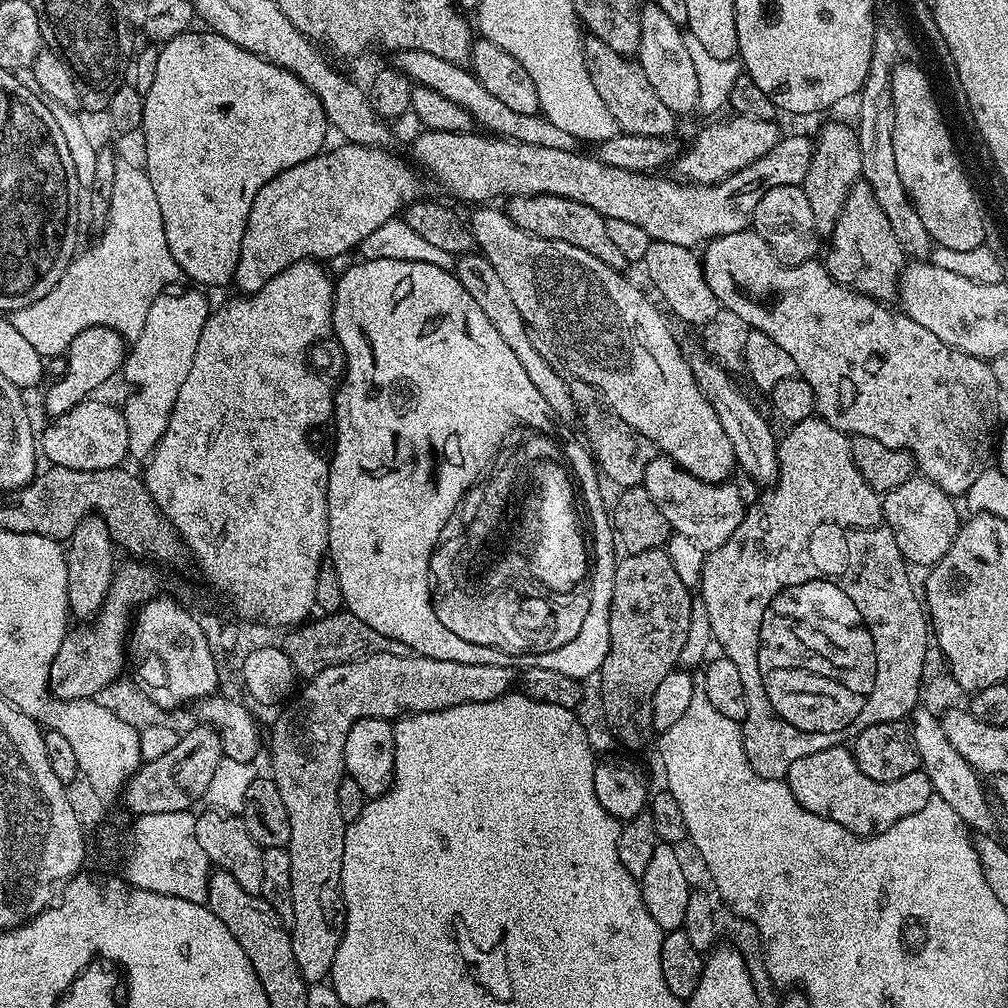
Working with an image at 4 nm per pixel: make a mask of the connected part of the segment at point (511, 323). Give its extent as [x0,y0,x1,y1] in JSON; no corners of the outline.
[454,254,577,421]

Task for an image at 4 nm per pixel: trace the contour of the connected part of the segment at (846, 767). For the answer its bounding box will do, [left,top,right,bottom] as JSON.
[786,746,933,836]

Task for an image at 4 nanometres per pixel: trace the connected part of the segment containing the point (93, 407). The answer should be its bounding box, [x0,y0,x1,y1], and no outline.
[38,398,128,470]

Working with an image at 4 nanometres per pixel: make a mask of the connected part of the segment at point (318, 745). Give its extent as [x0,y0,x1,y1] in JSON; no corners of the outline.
[270,652,513,982]

